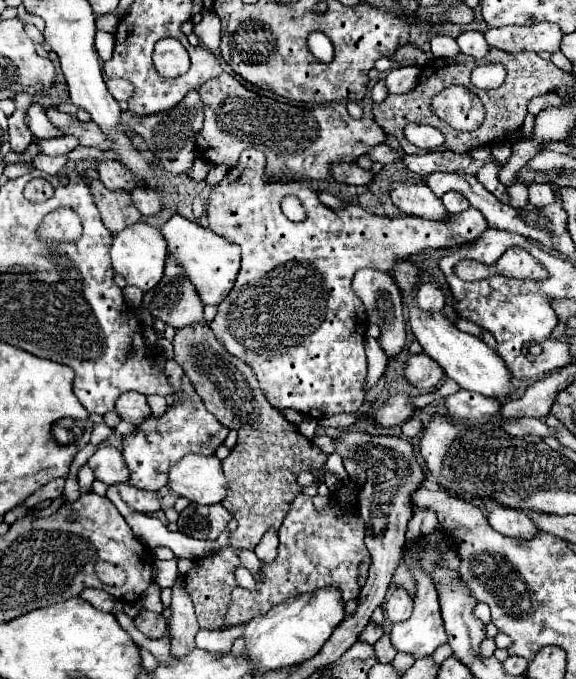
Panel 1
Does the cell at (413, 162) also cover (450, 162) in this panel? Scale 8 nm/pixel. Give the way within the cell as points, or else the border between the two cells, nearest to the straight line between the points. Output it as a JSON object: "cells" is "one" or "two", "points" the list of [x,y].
{"cells":"one","points":[[430,158]]}

